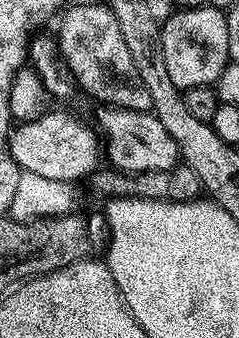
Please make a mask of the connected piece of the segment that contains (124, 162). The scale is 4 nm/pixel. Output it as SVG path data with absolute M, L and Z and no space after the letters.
M102 106L97 110L99 112L96 128L104 141L104 156L105 159L106 156L110 159L107 160L109 167L129 174L160 172L179 167L180 157L176 142L172 142L172 134L164 130L164 125L156 119L153 112L137 112L109 106Z

